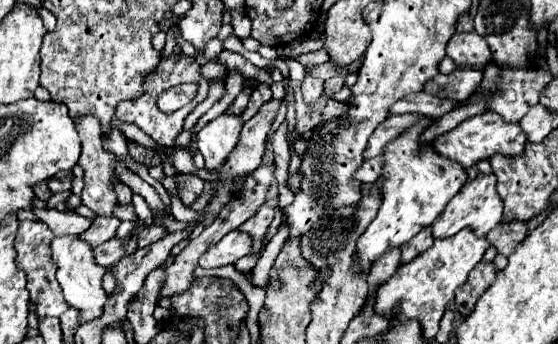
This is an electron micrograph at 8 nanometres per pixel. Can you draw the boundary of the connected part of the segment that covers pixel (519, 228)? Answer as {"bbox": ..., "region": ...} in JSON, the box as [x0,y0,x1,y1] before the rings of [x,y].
{"bbox":[488,222,526,256],"region":[[[510,222],[510,224],[498,224],[490,234],[488,234],[488,242],[490,246],[494,246],[498,250],[498,254],[502,256],[510,256],[516,246],[526,238],[526,224],[522,222]]]}

